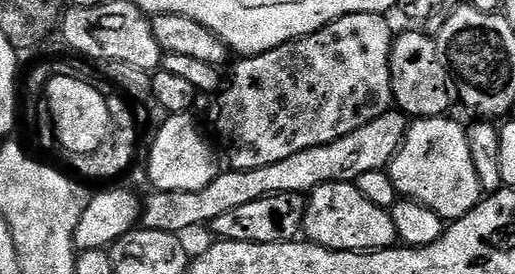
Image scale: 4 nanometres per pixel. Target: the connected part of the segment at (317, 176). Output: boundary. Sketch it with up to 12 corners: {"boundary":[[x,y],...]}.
{"boundary":[[391,109],[264,169],[199,191],[151,190],[147,231],[173,235],[266,195],[302,195],[389,168],[408,119]]}

